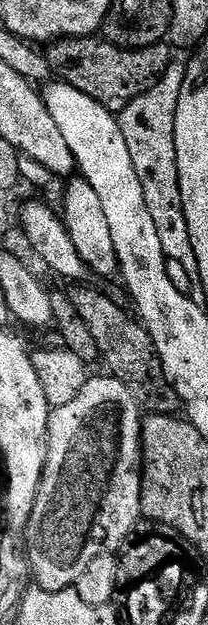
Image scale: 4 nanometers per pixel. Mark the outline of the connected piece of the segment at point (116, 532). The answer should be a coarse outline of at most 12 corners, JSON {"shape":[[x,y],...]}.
{"shape":[[90,377],[52,407],[23,531],[31,578],[76,587],[141,512],[143,407]]}

